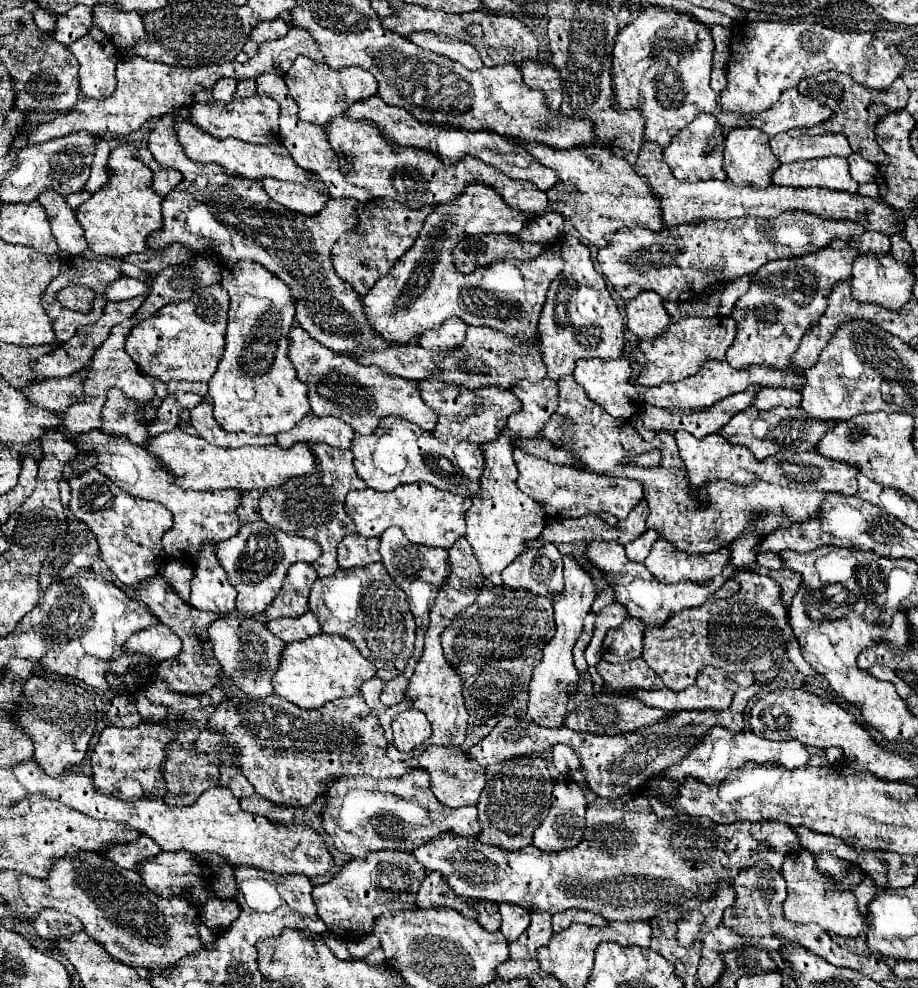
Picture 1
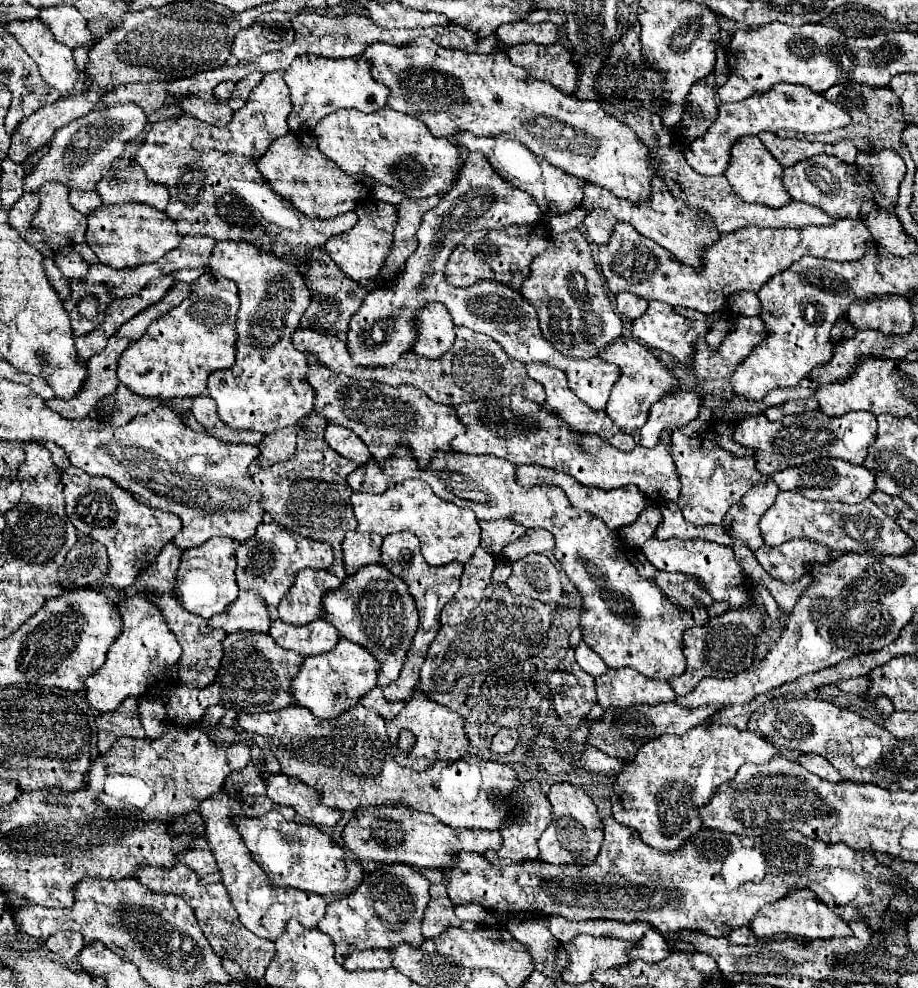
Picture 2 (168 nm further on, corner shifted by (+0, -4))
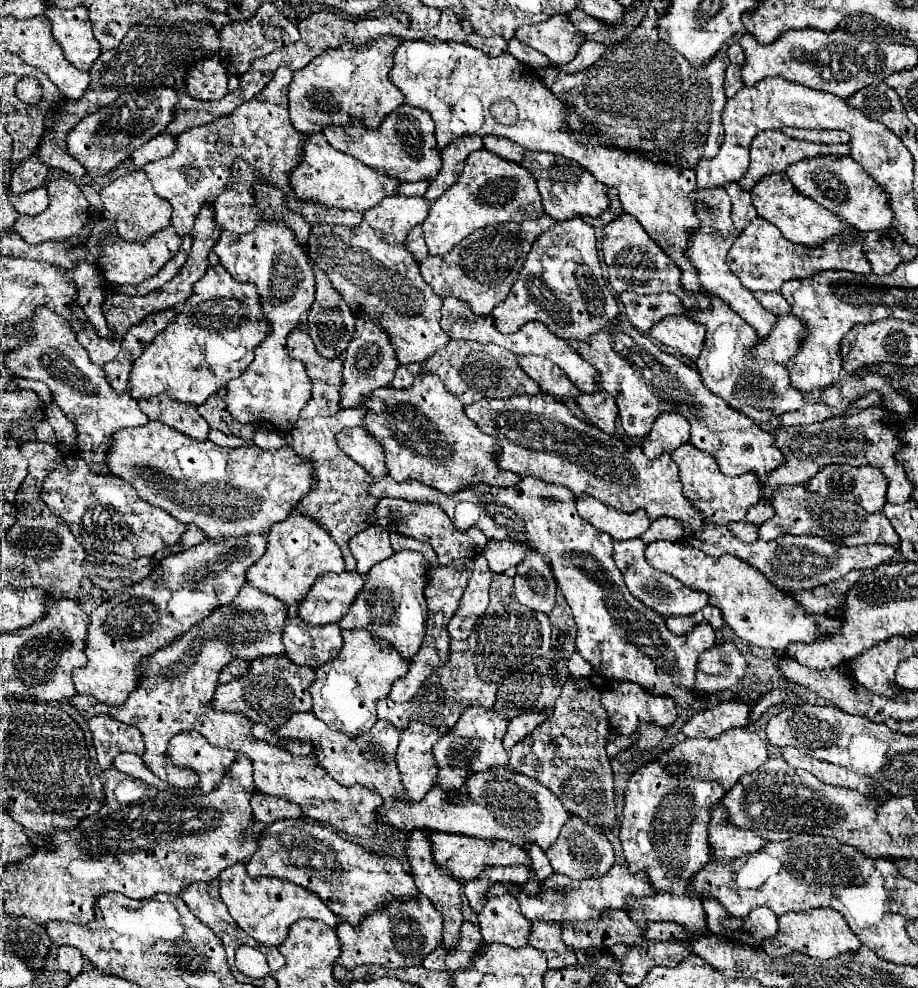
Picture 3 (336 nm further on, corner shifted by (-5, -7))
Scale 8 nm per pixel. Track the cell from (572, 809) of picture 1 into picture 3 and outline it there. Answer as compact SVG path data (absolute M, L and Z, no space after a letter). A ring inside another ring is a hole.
M570 814L568 822L560 830L558 840L546 850L546 856L548 856L554 872L566 874L576 880L602 876L614 864L614 850L612 850L610 840L604 836L604 830L600 826L590 826L586 820L582 820L576 814Z

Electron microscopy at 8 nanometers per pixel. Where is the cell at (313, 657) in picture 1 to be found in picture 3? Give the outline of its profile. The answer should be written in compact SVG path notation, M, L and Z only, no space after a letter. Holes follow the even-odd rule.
M366 630L342 632L342 636L344 636L344 646L342 646L342 652L338 654L338 658L334 658L332 662L326 662L324 666L316 668L316 680L310 686L310 696L312 696L312 702L314 702L312 712L316 714L316 718L326 722L332 730L344 732L350 738L354 738L354 736L364 734L368 728L372 728L372 724L376 722L376 700L388 696L392 682L406 674L408 662L402 660L384 640L374 638Z

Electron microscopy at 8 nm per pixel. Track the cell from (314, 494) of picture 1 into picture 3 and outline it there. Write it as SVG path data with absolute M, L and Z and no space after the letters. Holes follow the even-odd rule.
M340 408L334 416L326 416L326 418L318 416L312 420L300 418L296 426L292 428L292 448L296 450L298 456L308 458L314 464L314 472L316 472L312 488L298 500L294 512L306 518L312 518L324 530L328 530L328 534L334 538L334 542L342 550L346 572L352 572L356 568L356 560L348 548L348 540L376 522L376 516L374 516L376 498L368 494L368 486L372 484L374 478L362 466L358 466L352 458L344 456L334 436L342 428L360 426L362 418L364 418L364 408Z

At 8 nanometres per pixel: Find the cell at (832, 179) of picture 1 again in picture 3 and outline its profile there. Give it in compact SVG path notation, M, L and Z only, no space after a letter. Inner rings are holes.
M816 156L792 164L786 170L786 174L800 194L814 198L820 206L834 212L840 220L848 222L852 228L870 232L870 230L886 230L892 224L892 210L888 208L886 194L868 174L864 174L862 166L854 162L850 156Z

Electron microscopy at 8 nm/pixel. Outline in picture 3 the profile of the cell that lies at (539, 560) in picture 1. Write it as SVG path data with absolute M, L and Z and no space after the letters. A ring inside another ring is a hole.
M528 552L526 558L518 564L514 578L514 596L530 610L550 614L554 608L556 580L552 576L550 564L538 552Z

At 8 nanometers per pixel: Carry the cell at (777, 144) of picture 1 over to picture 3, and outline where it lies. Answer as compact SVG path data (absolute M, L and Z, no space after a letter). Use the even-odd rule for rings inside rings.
M760 132L754 140L752 140L752 148L750 148L750 166L748 172L744 174L744 178L740 180L740 186L744 190L750 190L754 186L754 182L758 182L764 174L772 174L772 172L786 172L786 168L794 162L800 162L804 158L814 158L814 156L828 156L828 154L838 154L838 156L848 156L850 154L850 146L848 144L814 144L814 142L806 142L806 140L794 140L782 132Z

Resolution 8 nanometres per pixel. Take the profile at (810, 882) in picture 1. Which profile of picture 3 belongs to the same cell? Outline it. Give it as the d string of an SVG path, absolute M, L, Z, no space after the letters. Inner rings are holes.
M814 908L814 910L806 910L806 912L788 912L788 914L778 918L778 932L772 938L766 938L762 942L762 950L772 958L780 958L780 956L786 956L792 950L798 950L798 952L804 952L804 954L808 954L812 958L820 958L820 960L834 958L834 956L844 954L844 952L854 952L860 946L862 944L856 938L856 934L850 932L844 918L832 908Z

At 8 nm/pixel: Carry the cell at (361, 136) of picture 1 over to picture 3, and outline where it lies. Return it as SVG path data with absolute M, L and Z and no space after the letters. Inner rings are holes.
M408 104L398 106L392 114L388 114L378 128L368 128L358 120L348 126L328 126L322 130L328 144L372 170L396 178L398 182L432 182L440 172L442 158L438 150L438 142L434 138L434 122L428 112L420 108L412 108Z

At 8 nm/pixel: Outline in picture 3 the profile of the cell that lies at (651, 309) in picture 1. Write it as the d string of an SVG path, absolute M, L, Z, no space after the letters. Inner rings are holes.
M684 314L666 316L650 328L652 342L656 342L664 348L676 350L690 364L694 364L702 352L704 334L706 334L704 326Z

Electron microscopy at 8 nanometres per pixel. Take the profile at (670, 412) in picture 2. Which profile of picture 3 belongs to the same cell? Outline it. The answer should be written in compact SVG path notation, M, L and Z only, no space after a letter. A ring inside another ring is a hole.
M662 412L652 424L648 436L644 438L642 452L648 458L658 458L662 452L672 452L680 444L688 442L688 438L690 438L690 424L682 414Z

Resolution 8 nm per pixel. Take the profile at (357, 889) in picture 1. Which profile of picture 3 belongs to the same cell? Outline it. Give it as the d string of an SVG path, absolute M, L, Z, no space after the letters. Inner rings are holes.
M420 892L416 898L392 898L392 902L362 918L358 928L342 920L334 930L342 944L342 954L336 964L344 966L346 970L352 970L360 964L380 964L388 968L420 966L424 956L428 956L442 942L442 918L432 902Z

